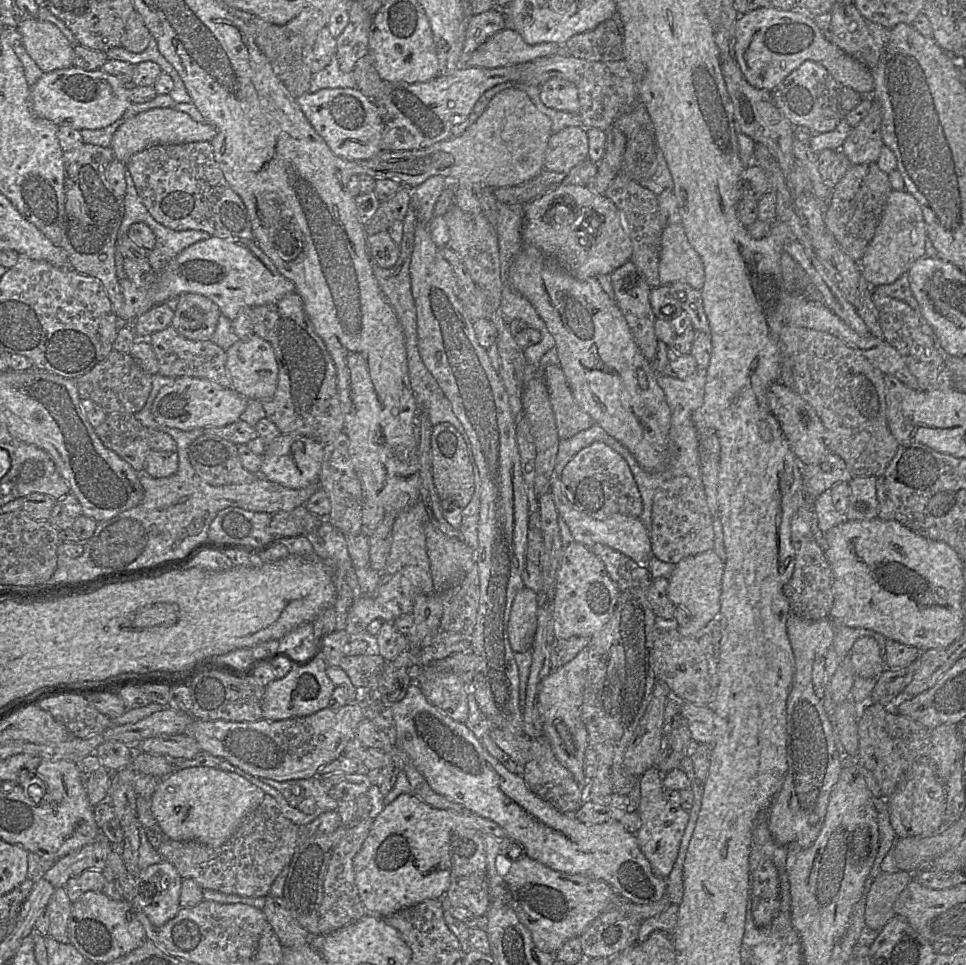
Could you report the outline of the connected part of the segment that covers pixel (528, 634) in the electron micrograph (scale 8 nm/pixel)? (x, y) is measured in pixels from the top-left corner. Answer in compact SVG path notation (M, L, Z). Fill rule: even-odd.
M523 587L516 595L508 622L508 638L516 653L531 652L537 629L537 593Z

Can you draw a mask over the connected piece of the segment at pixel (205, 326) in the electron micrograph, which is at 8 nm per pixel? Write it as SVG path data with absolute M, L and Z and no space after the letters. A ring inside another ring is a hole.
M188 292L178 297L171 325L189 340L211 340L221 315L220 308L210 298Z

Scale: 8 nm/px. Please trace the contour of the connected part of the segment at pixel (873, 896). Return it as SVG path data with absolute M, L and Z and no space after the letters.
M903 870L893 873L882 872L876 877L866 894L867 927L882 930L895 916L894 903L911 880L913 880L913 874Z

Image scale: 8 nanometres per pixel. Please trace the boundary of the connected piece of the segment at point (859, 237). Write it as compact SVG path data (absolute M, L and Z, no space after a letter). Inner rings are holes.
M876 163L854 165L833 188L829 205L824 214L827 230L840 248L856 263L859 263L875 234L887 198L893 189L888 175Z

